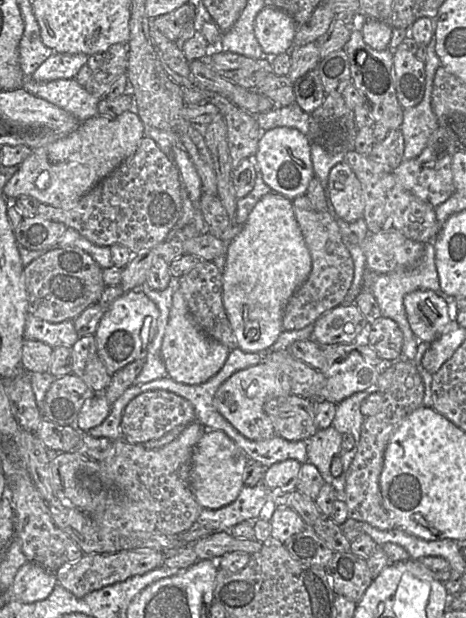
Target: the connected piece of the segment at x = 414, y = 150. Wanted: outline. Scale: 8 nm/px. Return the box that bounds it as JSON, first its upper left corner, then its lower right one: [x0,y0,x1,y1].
[399,33,441,161]

